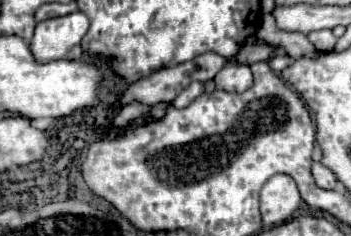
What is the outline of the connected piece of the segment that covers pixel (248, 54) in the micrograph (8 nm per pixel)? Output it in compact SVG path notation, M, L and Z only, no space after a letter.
M247 43L243 49L237 53L237 61L243 61L245 65L253 65L257 61L267 61L273 55L275 47L267 43Z

